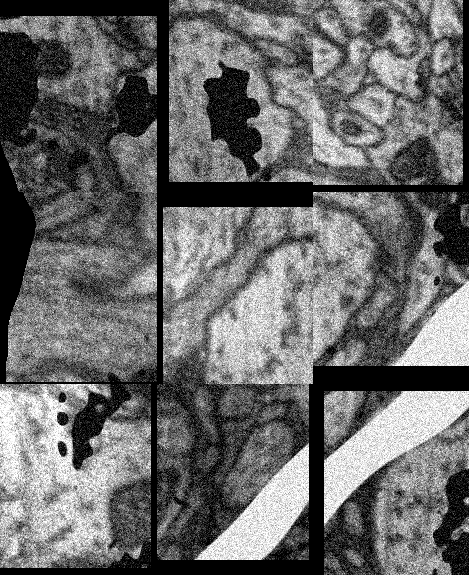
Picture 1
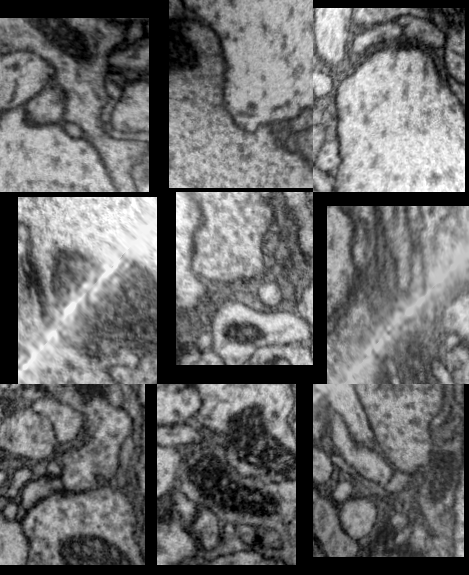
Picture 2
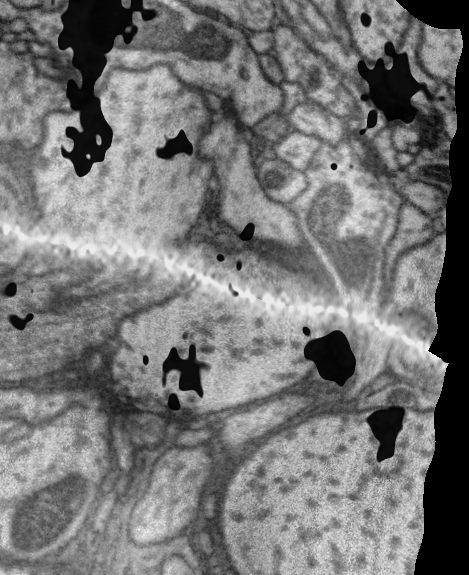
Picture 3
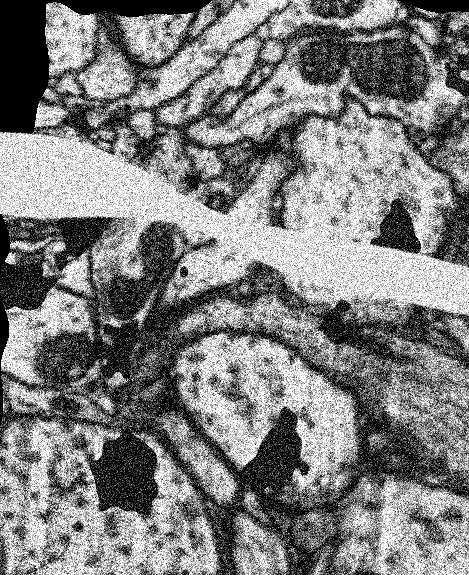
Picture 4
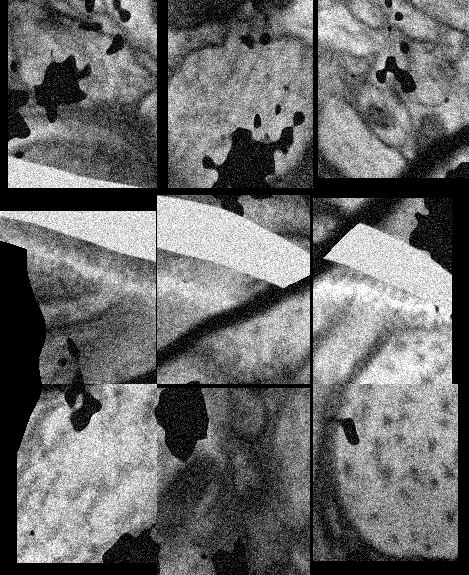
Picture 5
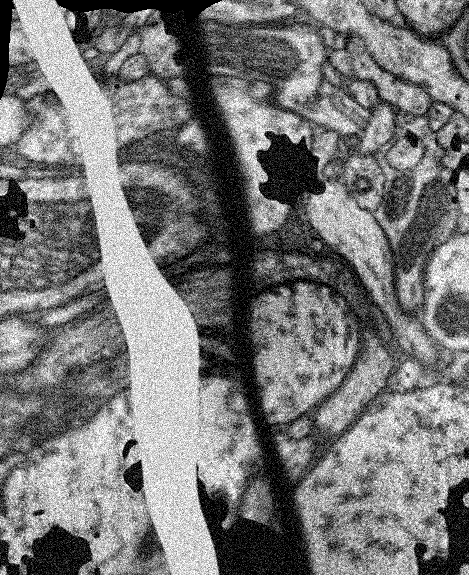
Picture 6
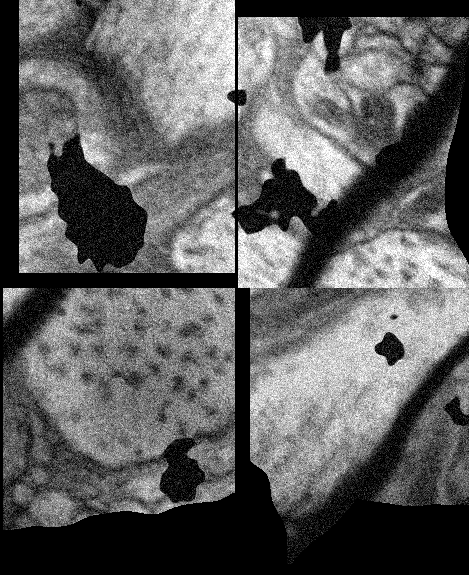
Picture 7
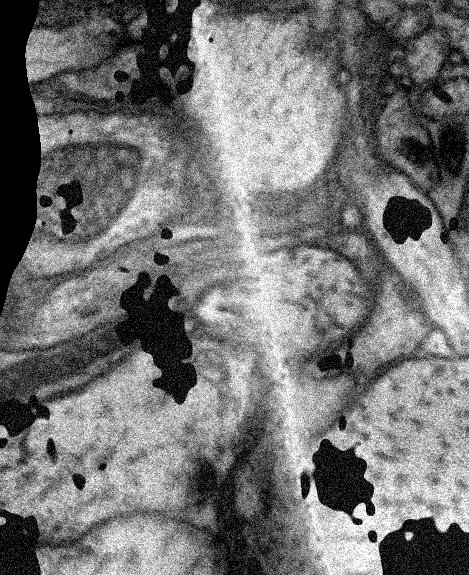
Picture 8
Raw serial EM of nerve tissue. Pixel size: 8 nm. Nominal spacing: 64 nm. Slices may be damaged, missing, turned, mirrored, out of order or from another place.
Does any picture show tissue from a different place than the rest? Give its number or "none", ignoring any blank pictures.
2

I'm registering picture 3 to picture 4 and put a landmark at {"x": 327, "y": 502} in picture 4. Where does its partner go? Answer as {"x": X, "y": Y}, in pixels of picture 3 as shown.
{"x": 133, "y": 404}

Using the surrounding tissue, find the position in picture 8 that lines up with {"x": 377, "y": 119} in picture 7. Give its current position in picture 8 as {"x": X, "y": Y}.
{"x": 451, "y": 155}

